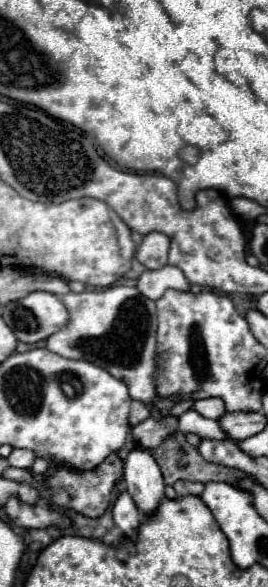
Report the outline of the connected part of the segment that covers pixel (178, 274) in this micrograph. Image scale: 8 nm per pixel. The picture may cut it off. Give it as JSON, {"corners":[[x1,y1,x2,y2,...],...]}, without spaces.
{"corners":[[164,266,160,270,146,270,140,278,138,278,138,290,150,298,150,300,158,300,168,288,174,290,188,290,190,282,184,278,180,268,174,266]]}

